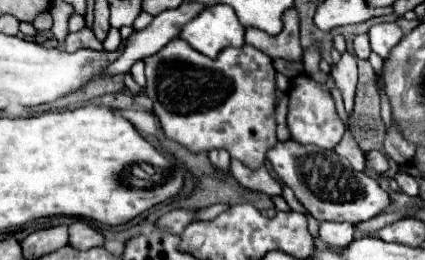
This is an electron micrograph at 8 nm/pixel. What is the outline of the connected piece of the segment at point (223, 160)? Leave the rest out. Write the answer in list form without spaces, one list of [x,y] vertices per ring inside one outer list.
[[[212,150],[212,152],[208,154],[208,158],[210,158],[210,162],[212,162],[212,166],[214,166],[216,170],[220,170],[220,172],[230,172],[230,156],[228,156],[226,150]]]

